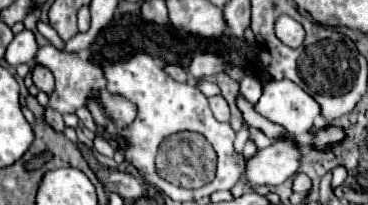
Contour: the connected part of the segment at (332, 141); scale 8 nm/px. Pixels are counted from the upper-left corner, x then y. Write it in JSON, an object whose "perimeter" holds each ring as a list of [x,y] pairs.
{"perimeter":[[[314,125],[312,131],[310,131],[310,141],[308,145],[314,147],[314,149],[320,149],[320,151],[326,151],[330,147],[336,147],[344,141],[346,133],[342,127],[336,127],[336,125]]]}

